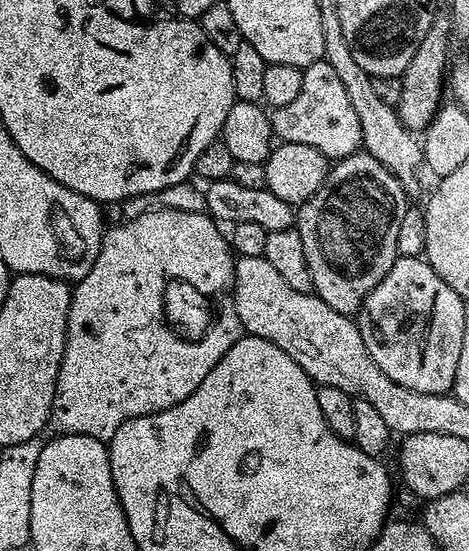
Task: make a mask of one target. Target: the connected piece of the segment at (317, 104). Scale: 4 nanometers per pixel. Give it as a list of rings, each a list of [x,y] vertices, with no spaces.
[[[323,59],[308,65],[303,72],[303,91],[299,91],[299,96],[284,107],[272,110],[274,138],[278,142],[307,143],[307,147],[315,147],[315,151],[330,159],[340,159],[358,152],[362,148],[359,119],[355,115],[355,107],[351,107],[351,99],[347,99],[347,91],[343,91],[343,83],[339,83],[339,75],[335,75],[335,70]]]

